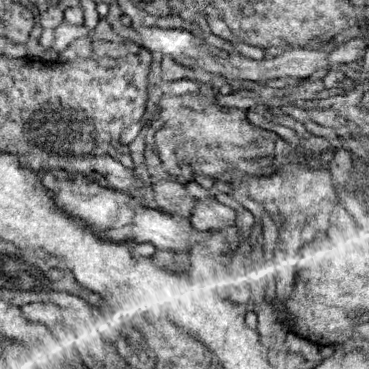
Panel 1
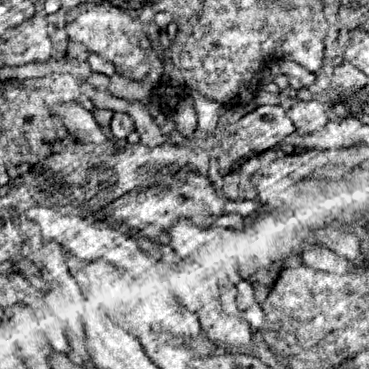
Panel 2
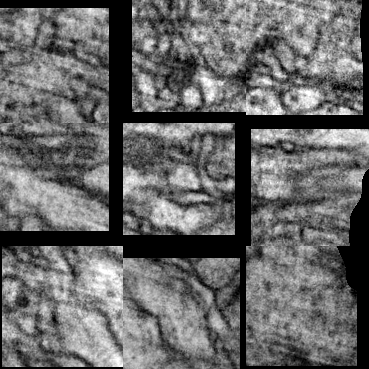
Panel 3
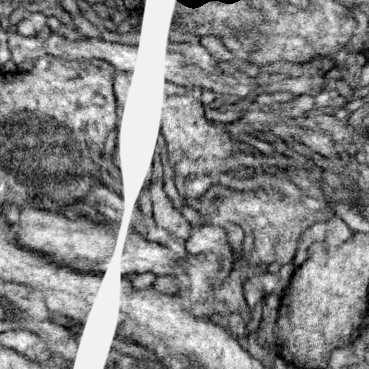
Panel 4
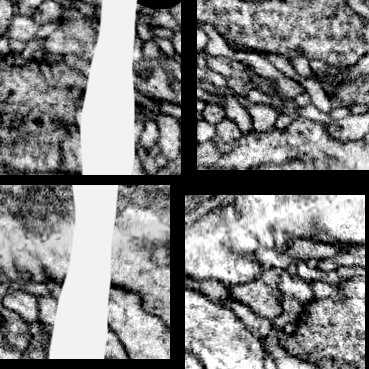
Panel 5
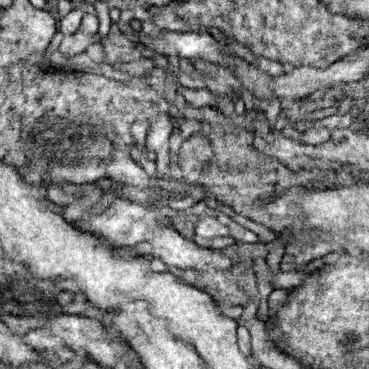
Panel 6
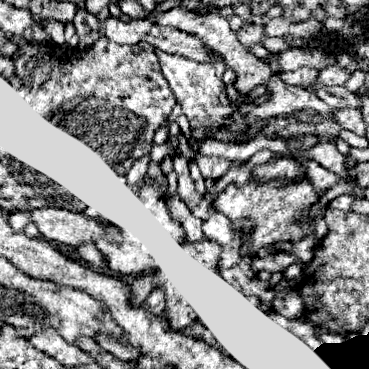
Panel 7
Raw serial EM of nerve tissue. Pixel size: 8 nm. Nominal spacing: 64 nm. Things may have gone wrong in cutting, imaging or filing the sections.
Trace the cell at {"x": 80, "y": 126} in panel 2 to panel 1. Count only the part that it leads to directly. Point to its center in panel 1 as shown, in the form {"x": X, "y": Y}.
{"x": 114, "y": 172}

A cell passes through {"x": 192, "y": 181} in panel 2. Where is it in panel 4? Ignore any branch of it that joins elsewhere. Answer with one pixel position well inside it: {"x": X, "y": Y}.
{"x": 204, "y": 239}

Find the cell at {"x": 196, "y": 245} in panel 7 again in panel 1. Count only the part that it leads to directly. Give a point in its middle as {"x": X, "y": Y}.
{"x": 211, "y": 265}

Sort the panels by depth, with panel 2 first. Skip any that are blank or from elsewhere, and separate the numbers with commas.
2, 3, 5, 6, 1, 4, 7

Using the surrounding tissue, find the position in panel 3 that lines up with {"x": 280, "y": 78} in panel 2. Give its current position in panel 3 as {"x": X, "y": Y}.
{"x": 273, "y": 61}

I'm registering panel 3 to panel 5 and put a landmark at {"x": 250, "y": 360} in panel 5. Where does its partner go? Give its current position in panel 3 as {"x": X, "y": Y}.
{"x": 195, "y": 328}

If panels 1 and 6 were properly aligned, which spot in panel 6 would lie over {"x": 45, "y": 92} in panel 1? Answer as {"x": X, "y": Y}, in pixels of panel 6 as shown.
{"x": 53, "y": 98}

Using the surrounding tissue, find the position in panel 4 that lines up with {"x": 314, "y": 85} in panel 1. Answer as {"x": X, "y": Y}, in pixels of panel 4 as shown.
{"x": 303, "y": 103}

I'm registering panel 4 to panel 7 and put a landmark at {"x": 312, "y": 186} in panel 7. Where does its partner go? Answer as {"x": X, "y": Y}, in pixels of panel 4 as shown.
{"x": 292, "y": 209}

